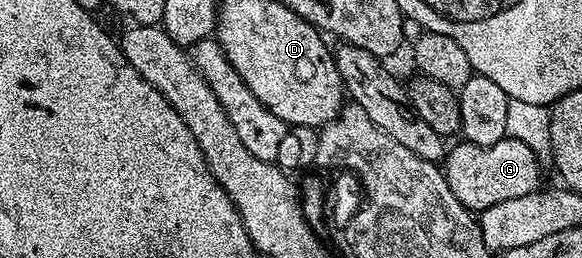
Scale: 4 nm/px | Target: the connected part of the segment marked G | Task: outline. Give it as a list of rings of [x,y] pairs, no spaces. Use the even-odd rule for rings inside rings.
[[[508,138],[495,142],[495,146],[460,143],[446,151],[443,171],[447,186],[451,186],[451,194],[455,194],[455,198],[459,198],[462,206],[470,212],[480,214],[487,206],[495,206],[495,202],[507,202],[507,198],[523,198],[523,194],[538,191],[542,165],[531,146]]]

